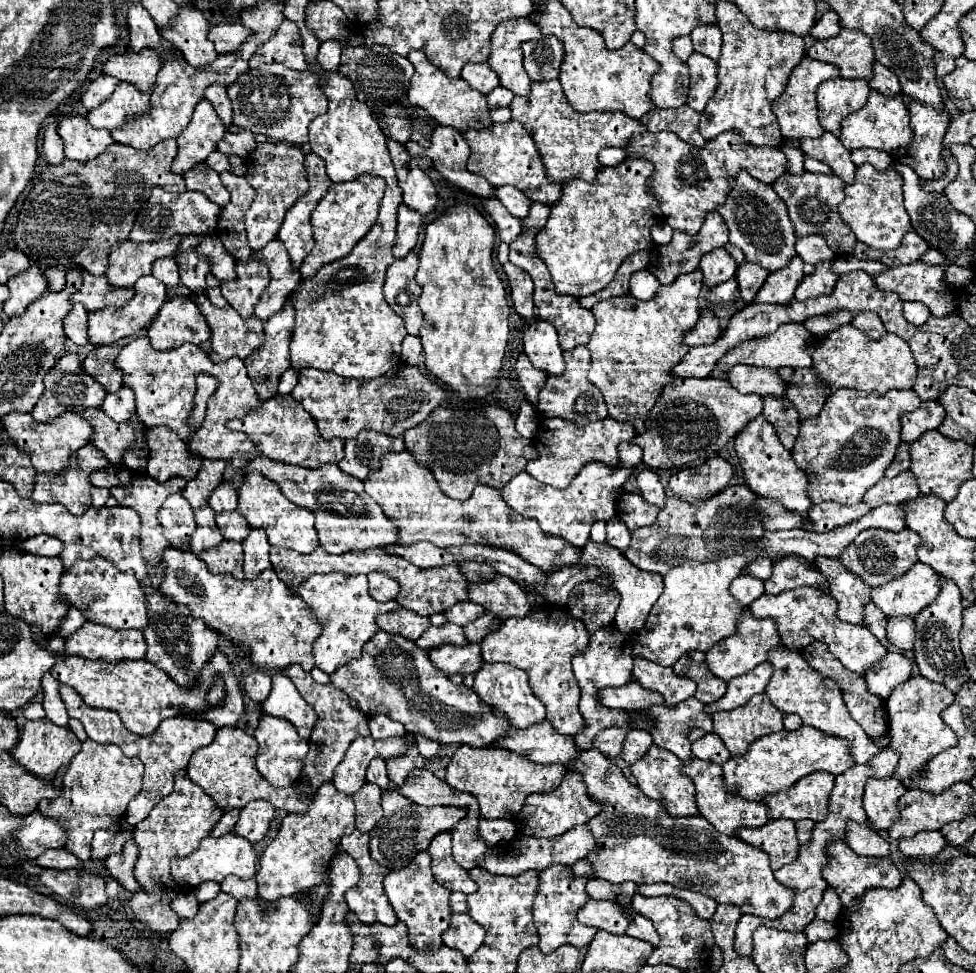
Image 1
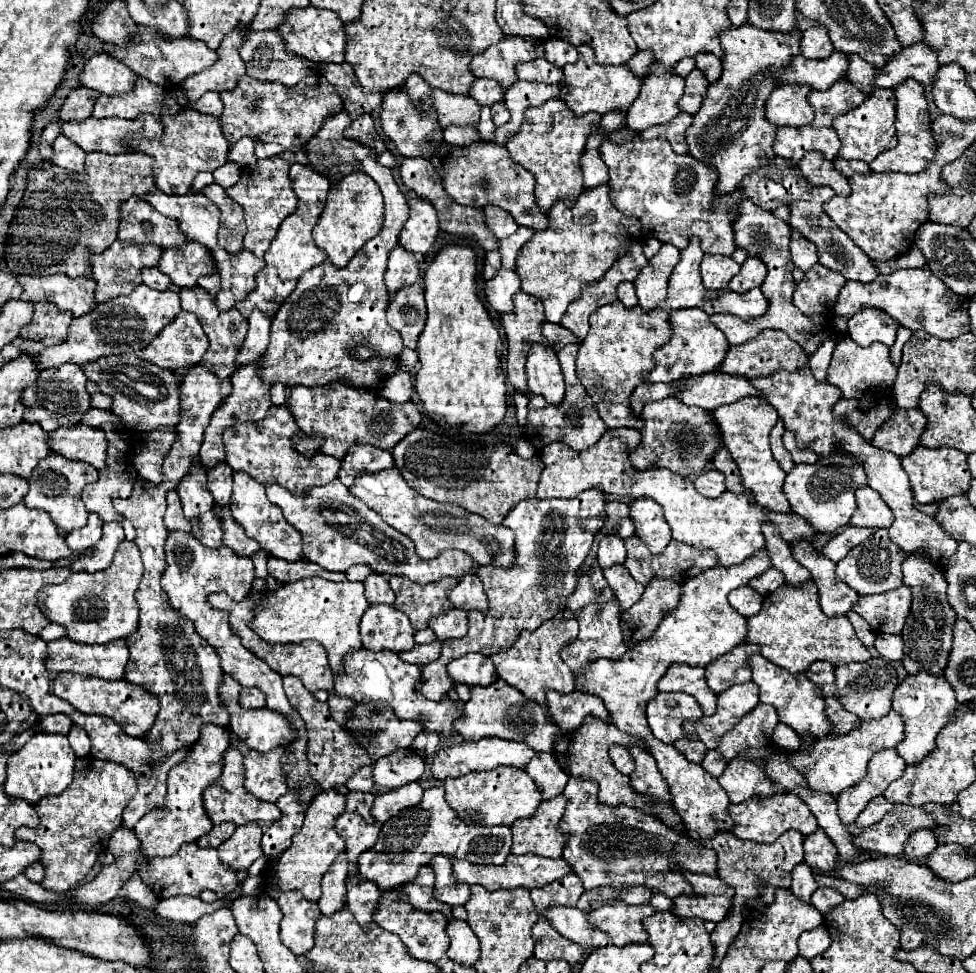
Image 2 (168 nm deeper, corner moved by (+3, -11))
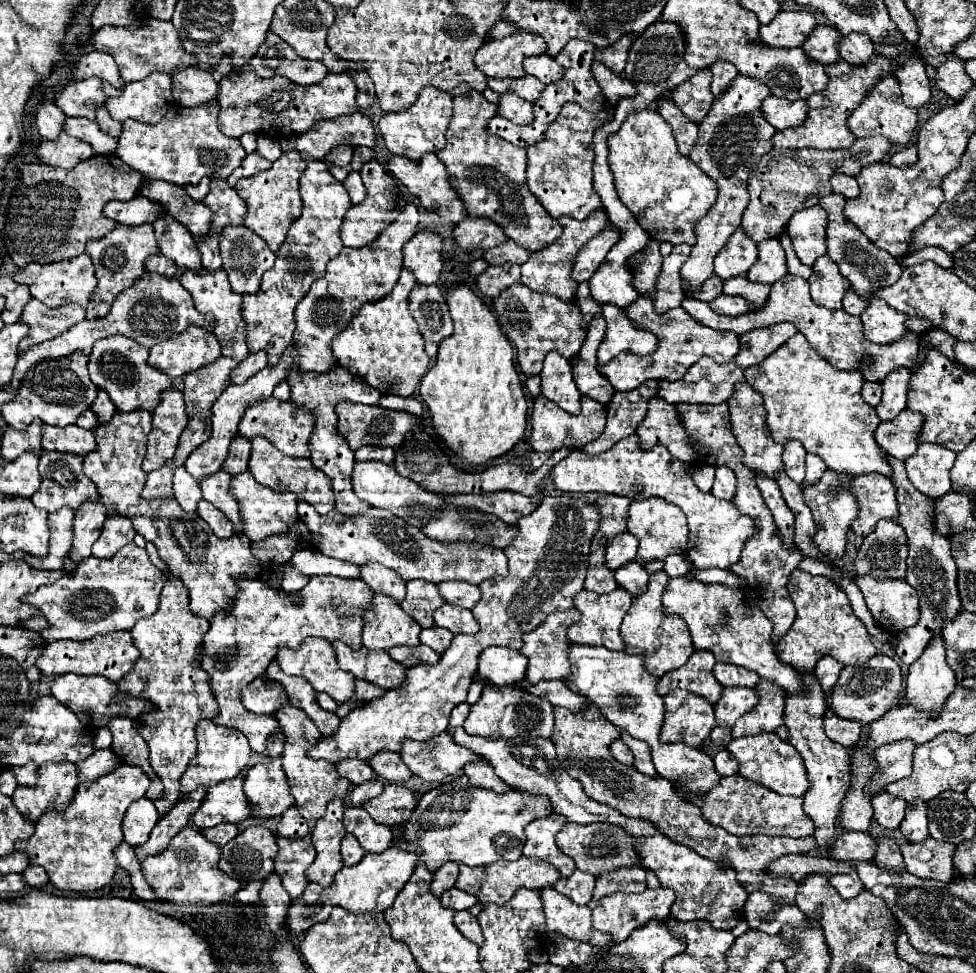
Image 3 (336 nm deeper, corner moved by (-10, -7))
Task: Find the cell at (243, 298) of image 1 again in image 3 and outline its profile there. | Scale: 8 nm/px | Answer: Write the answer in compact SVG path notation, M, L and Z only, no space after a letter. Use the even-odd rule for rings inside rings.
M227 226L221 236L221 258L223 258L223 270L229 276L231 288L237 294L255 294L259 292L261 276L275 264L275 254L269 250L267 242L263 242L255 232L251 232L245 226Z

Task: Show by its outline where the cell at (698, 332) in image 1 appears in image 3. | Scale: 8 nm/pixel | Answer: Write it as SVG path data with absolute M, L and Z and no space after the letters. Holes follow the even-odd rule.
M641 296L639 300L635 300L635 304L627 306L625 312L631 312L631 316L635 316L639 320L639 324L643 324L645 328L651 328L651 332L655 332L655 336L659 336L659 348L657 348L655 356L623 354L623 356L615 356L615 360L611 360L611 364L607 364L607 368L599 368L599 372L619 392L633 390L649 378L679 380L679 376L683 376L683 372L687 372L687 368L703 356L709 356L715 362L725 364L725 362L731 362L739 352L739 336L735 332L711 330L711 328L699 324L697 320L693 320L691 316L687 316L687 312L683 308L673 308L673 310L667 310L665 314L657 314L651 304L651 298Z

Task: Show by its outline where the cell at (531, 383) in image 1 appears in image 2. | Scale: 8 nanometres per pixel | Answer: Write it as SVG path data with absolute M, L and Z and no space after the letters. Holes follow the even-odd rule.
M516 292L514 294L514 312L504 312L504 314L498 314L498 320L502 322L504 330L506 330L506 340L508 340L508 356L506 356L506 372L508 372L508 380L512 382L512 386L520 392L528 392L528 386L526 386L526 356L528 356L528 350L530 346L536 342L536 344L542 344L548 346L548 340L542 336L542 328L540 324L546 322L544 318L544 308L542 308L542 302L526 292Z

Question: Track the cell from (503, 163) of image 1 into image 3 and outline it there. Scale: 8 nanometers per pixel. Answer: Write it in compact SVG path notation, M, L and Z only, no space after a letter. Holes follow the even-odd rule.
M479 92L455 96L453 116L445 132L447 144L437 156L447 166L451 186L459 196L463 196L471 216L493 218L511 240L535 252L557 240L561 236L561 226L527 188L527 180L523 178L523 170L527 166L525 150L505 142L503 138L487 134L485 122L497 113L497 105L485 100Z

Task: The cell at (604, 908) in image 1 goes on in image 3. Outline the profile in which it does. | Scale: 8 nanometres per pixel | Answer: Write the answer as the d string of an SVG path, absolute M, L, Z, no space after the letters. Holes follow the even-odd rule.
M543 888L541 898L549 932L559 932L571 940L587 942L591 946L605 946L611 942L611 936L593 928L591 910L587 906L575 904L553 888Z

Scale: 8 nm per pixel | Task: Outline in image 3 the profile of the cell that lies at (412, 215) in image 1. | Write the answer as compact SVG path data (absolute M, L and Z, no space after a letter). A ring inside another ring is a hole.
M403 268L397 286L387 294L387 298L375 304L365 304L361 312L355 314L349 328L333 340L333 354L339 364L351 374L363 376L383 394L415 394L417 384L429 370L429 356L423 350L423 338L419 336L419 328L415 328L413 316L407 312L407 296L415 286L417 280L413 272Z

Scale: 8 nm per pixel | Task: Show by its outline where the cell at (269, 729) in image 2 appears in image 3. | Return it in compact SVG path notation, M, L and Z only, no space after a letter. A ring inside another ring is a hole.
M311 576L309 584L301 588L297 596L301 600L299 604L289 598L289 592L275 590L263 580L239 580L239 594L233 602L233 610L227 614L217 614L211 620L211 628L205 636L203 668L207 668L211 676L211 686L219 704L215 724L241 730L255 752L267 750L269 738L279 732L279 724L275 716L253 714L241 704L243 682L253 680L251 674L265 670L279 648L297 648L307 636L321 636L331 642L339 640L349 648L359 650L363 646L363 616L371 608L375 594L359 578L349 580L339 576Z

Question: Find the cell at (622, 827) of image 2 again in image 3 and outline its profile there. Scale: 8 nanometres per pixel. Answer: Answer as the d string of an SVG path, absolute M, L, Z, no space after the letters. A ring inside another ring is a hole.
M569 822L559 834L557 834L559 848L575 860L575 866L583 872L589 872L593 876L601 876L605 872L615 872L625 866L643 866L643 860L633 846L633 836L623 828L617 828L615 824L607 822L593 822L593 824L573 824Z

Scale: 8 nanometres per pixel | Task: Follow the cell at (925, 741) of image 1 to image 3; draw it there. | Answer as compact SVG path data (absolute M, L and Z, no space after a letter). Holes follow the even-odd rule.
M935 638L915 664L911 664L905 686L905 700L919 712L939 716L943 704L955 690L955 672L945 658L943 638Z

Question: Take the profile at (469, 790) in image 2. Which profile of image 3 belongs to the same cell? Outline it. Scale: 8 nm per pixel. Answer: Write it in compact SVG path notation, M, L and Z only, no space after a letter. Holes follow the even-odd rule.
M481 760L479 764L467 764L463 768L465 776L469 778L471 786L477 786L477 788L487 788L487 790L493 790L493 792L509 792L511 786L505 784L497 774L495 770L491 768L491 764L487 764L485 760Z

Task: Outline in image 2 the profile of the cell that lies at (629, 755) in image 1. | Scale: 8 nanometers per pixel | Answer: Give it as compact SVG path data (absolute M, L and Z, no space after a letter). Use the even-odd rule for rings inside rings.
M610 746L610 758L616 770L620 770L622 774L630 774L634 770L634 760L624 746Z

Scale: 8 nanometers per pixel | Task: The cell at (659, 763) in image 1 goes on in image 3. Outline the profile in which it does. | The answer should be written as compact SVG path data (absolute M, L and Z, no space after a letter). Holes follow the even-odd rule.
M621 732L621 740L631 748L633 756L635 756L635 768L647 776L653 776L653 778L659 778L655 766L653 766L653 760L651 760L651 748L647 742L643 740L635 740L631 734L627 732Z

